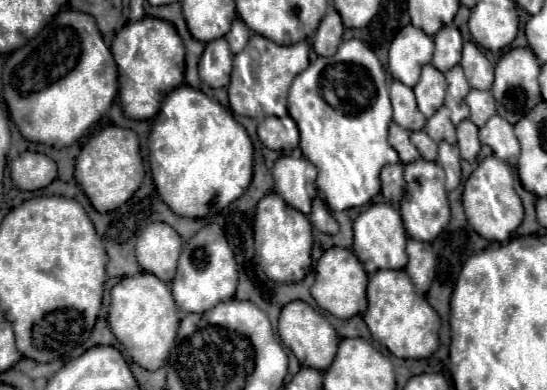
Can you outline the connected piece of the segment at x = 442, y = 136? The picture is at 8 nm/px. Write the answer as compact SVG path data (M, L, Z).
M441 106L425 124L425 132L435 140L435 142L449 142L449 144L455 144L457 138L455 138L455 126L451 124L449 120L449 108Z

